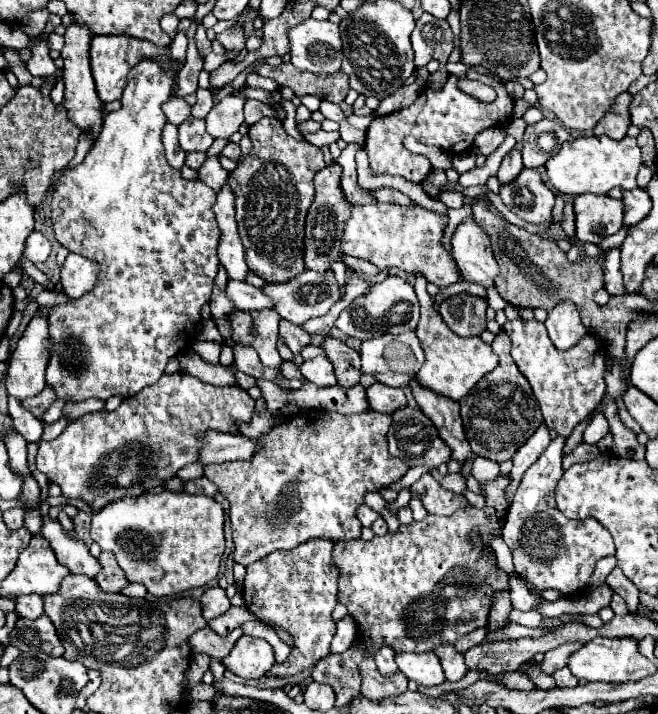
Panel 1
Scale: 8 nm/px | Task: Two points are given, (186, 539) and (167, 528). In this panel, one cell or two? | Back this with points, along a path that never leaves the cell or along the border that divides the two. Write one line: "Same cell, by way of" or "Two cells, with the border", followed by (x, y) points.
Same cell, by way of (182, 530)

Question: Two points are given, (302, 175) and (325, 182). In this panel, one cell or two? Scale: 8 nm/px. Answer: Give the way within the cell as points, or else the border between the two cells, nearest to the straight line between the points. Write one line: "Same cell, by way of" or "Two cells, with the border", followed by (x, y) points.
Two cells, with the border (304, 259), (305, 222), (308, 211), (315, 201), (314, 177), (325, 165)

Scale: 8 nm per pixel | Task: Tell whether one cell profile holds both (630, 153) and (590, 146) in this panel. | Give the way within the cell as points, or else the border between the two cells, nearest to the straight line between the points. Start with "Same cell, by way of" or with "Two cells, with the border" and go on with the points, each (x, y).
Same cell, by way of (618, 153)

